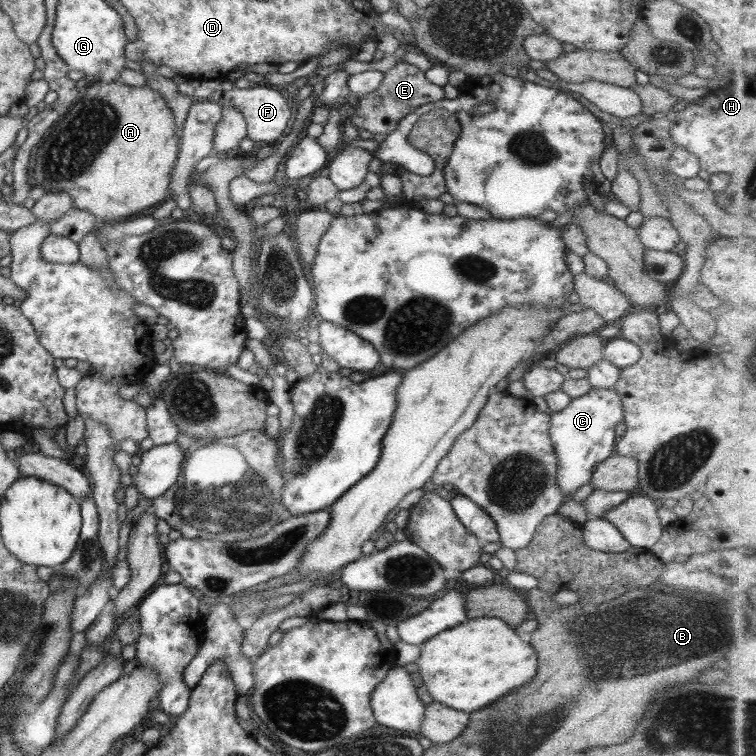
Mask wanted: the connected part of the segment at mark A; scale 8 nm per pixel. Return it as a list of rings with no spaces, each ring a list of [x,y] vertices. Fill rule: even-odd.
[[[122,81],[89,84],[71,108],[48,131],[36,148],[32,188],[42,186],[46,193],[64,191],[72,198],[73,210],[86,210],[103,224],[126,222],[148,208],[164,204],[170,196],[171,170],[179,155],[180,133],[167,100],[147,85],[134,87]]]

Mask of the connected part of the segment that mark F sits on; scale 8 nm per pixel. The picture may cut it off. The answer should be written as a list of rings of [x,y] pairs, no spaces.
[[[259,84],[251,88],[236,88],[220,92],[222,96],[216,103],[224,106],[233,106],[238,112],[243,114],[248,126],[247,138],[255,142],[277,143],[278,138],[284,134],[288,120],[292,118],[292,108],[280,92],[266,84]]]

